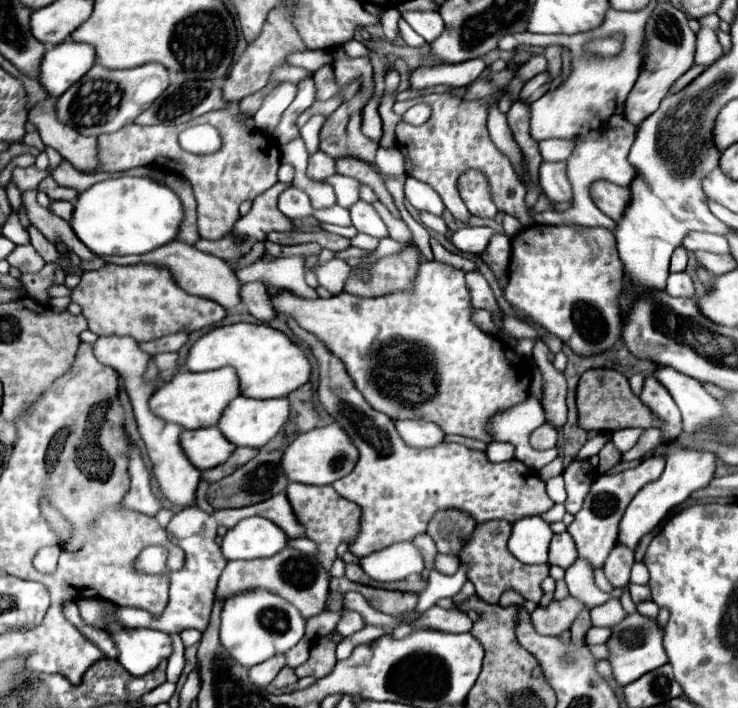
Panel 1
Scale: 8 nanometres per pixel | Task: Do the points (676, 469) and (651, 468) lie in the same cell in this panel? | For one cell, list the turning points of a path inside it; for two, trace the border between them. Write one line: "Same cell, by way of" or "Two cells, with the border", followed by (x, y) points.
Two cells, with the border (617, 540), (621, 520), (635, 494), (645, 484), (654, 482), (659, 476), (662, 476), (666, 466), (666, 457), (657, 454)

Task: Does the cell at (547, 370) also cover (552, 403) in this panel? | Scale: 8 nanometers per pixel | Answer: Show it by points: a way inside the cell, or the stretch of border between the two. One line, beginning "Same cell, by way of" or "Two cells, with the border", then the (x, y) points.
Same cell, by way of (552, 387)

